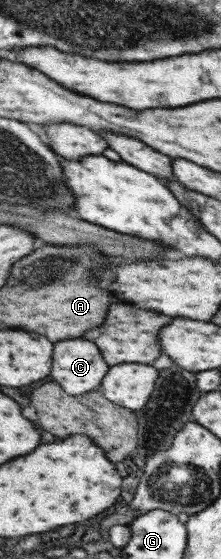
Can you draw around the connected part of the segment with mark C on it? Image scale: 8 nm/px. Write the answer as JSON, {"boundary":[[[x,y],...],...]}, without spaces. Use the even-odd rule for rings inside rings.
{"boundary":[[[75,338],[75,340],[57,342],[57,350],[53,350],[53,374],[49,374],[49,378],[55,380],[57,384],[65,386],[67,394],[79,396],[79,394],[93,391],[93,388],[97,390],[97,386],[100,386],[101,379],[107,370],[107,364],[103,362],[97,346],[85,338]]]}

